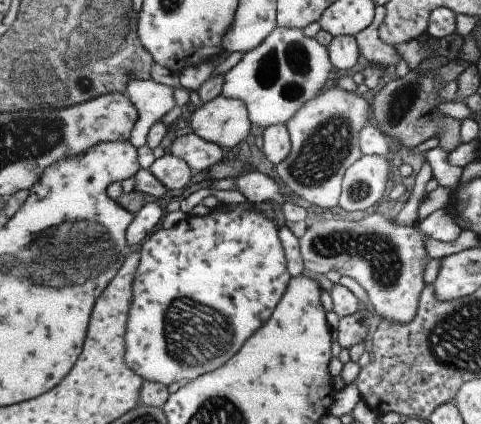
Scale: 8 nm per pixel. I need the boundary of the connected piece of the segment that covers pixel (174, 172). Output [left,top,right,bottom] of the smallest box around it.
[147,151,191,189]

